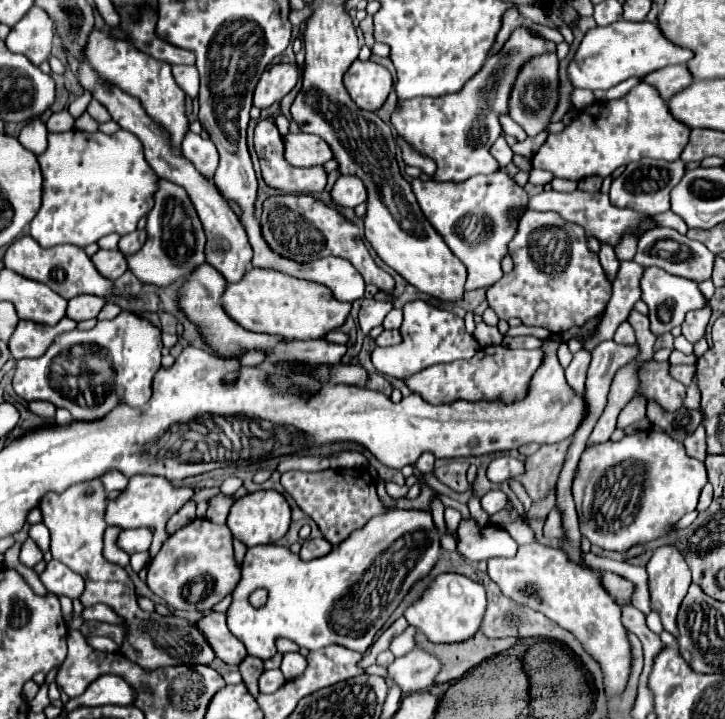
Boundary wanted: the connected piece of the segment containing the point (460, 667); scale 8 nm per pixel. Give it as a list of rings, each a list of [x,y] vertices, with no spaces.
[[[478,631],[472,639],[454,645],[436,645],[430,643],[422,633],[414,635],[416,647],[426,649],[430,655],[436,655],[442,663],[442,669],[434,683],[446,683],[452,679],[460,679],[468,669],[476,667],[486,659],[486,637]]]

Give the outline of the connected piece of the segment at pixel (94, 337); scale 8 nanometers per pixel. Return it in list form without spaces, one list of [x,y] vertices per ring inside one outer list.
[[[122,309],[110,321],[98,321],[90,331],[70,331],[56,337],[50,349],[38,359],[20,359],[12,387],[24,401],[50,401],[56,407],[64,407],[72,413],[74,421],[100,421],[118,405],[142,407],[152,395],[152,379],[160,369],[162,333],[148,319],[136,315],[130,309]]]

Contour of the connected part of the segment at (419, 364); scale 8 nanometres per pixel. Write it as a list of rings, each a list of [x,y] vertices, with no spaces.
[[[412,301],[404,305],[404,323],[402,323],[402,337],[404,341],[396,347],[376,347],[372,351],[372,363],[378,373],[396,377],[396,379],[406,379],[412,377],[414,373],[420,373],[422,369],[434,365],[434,363],[450,363],[456,359],[470,359],[478,351],[478,341],[470,335],[464,327],[464,319],[438,309],[426,301]]]

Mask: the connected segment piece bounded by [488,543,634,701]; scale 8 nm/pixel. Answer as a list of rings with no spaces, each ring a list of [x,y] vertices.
[[[532,543],[522,545],[518,555],[512,559],[488,559],[488,575],[494,583],[498,583],[504,595],[544,613],[556,625],[568,629],[582,643],[586,653],[602,669],[604,693],[608,701],[626,689],[634,655],[628,641],[628,631],[620,621],[622,609],[618,609],[592,571],[572,563],[562,549]]]

